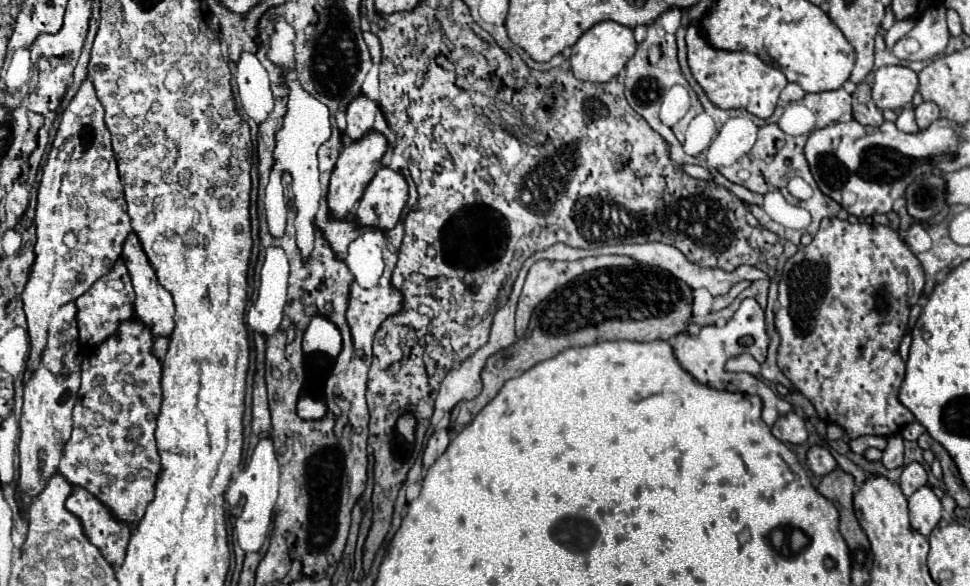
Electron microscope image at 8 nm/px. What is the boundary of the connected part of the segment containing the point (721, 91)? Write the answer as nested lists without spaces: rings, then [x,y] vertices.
[[[696,24],[688,26],[686,46],[688,46],[688,64],[692,76],[702,86],[702,90],[706,92],[706,96],[714,106],[724,110],[742,108],[762,118],[768,118],[774,112],[778,104],[778,96],[788,82],[778,68],[764,64],[760,58],[748,52],[724,52],[708,46],[708,42],[702,38],[700,28]]]

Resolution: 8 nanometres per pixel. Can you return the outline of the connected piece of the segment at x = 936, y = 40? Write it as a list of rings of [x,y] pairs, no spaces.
[[[938,4],[918,16],[916,26],[894,44],[892,54],[902,60],[930,60],[944,52],[948,40],[946,6]]]

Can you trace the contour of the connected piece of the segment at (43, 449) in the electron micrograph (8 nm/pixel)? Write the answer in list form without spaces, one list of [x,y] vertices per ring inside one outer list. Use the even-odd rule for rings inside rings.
[[[74,302],[64,304],[58,312],[52,314],[48,344],[42,356],[32,362],[32,378],[24,386],[24,408],[20,416],[20,478],[18,486],[28,488],[30,494],[24,496],[24,506],[28,506],[30,498],[40,494],[46,486],[48,478],[58,470],[60,460],[60,444],[72,432],[72,406],[76,402],[78,386],[80,386],[80,342],[78,342],[78,308]],[[60,434],[60,442],[58,436]]]

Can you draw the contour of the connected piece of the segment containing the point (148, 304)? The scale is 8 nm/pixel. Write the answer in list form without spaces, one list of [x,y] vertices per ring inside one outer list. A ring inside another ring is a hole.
[[[130,232],[128,238],[126,238],[124,250],[122,250],[122,258],[126,262],[126,268],[130,272],[130,278],[132,278],[132,284],[134,284],[134,292],[136,292],[136,302],[134,302],[136,318],[142,320],[144,324],[148,324],[152,328],[154,336],[170,336],[172,330],[174,330],[174,302],[172,302],[172,296],[170,296],[168,290],[164,290],[158,284],[156,272],[150,266],[148,256],[144,254],[142,244],[140,244],[140,240],[138,240],[138,236],[134,232]]]

